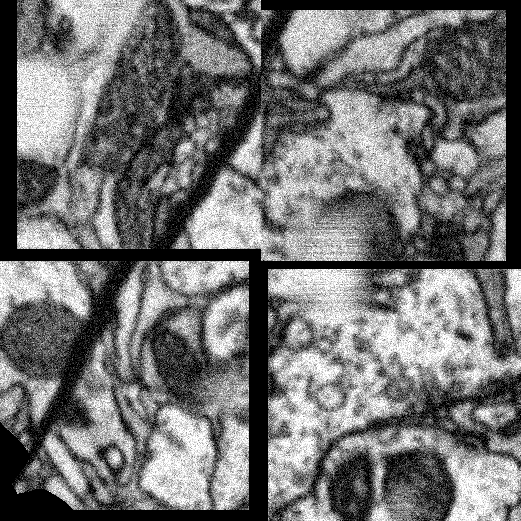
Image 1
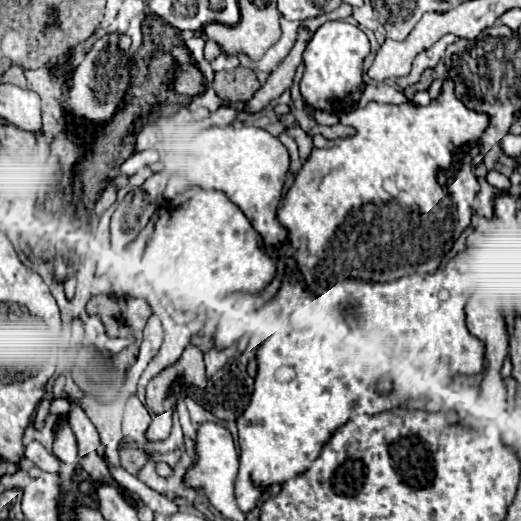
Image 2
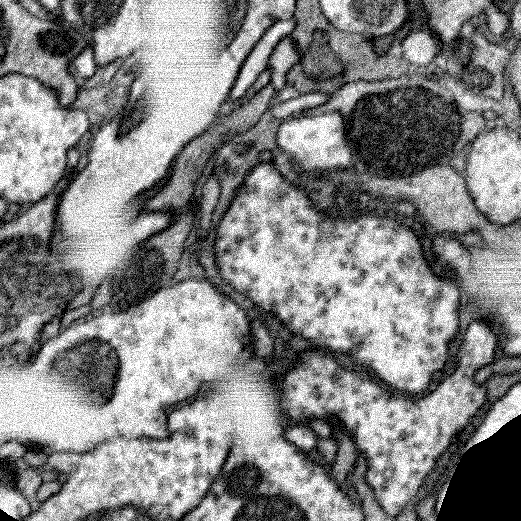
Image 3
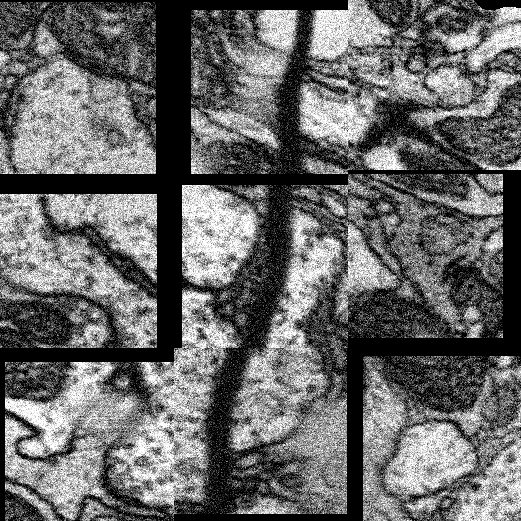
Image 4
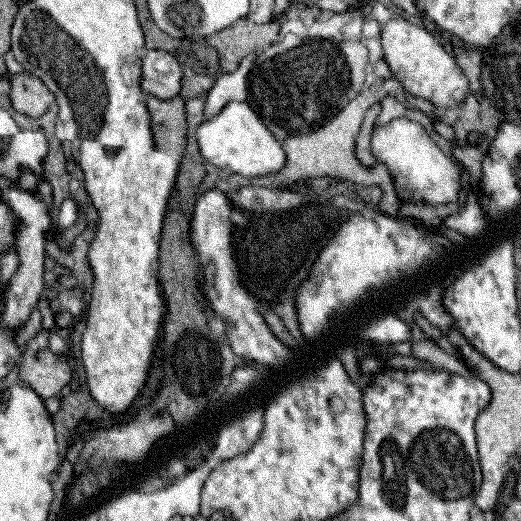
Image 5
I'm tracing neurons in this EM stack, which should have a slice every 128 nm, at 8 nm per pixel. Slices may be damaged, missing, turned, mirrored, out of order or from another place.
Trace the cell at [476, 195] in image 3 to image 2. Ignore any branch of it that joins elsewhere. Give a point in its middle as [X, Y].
[333, 61]

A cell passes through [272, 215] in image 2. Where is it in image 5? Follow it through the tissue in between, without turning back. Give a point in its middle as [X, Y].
[238, 142]

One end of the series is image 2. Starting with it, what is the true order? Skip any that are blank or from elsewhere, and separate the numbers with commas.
2, 1, 4, 3, 5

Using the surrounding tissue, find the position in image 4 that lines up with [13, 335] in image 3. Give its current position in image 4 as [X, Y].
[112, 53]

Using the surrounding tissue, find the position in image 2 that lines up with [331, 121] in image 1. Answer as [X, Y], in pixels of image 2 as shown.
[362, 137]

